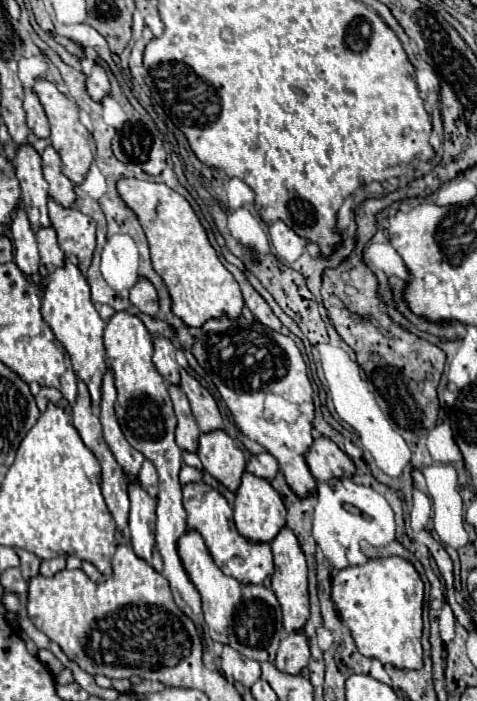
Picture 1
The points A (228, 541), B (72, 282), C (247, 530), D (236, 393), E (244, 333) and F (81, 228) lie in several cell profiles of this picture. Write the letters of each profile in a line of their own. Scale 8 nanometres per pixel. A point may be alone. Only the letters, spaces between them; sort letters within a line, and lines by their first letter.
A
B
C
D E
F

